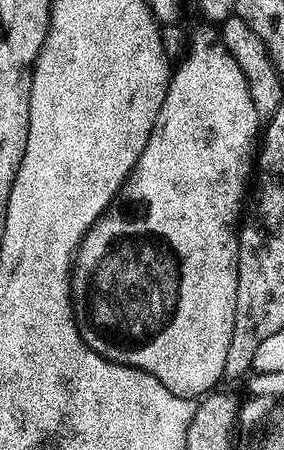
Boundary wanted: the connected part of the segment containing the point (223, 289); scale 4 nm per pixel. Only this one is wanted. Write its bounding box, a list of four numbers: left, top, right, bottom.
[71,25,263,401]

